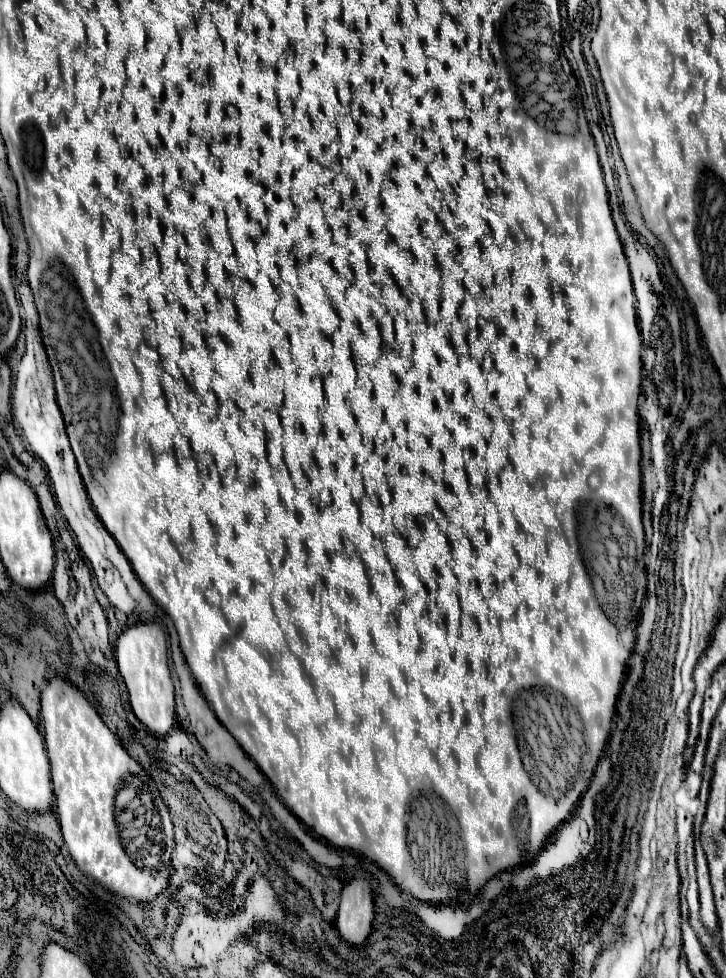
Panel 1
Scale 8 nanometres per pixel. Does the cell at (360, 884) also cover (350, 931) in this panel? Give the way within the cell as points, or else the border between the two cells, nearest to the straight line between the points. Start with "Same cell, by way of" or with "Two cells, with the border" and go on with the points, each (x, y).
Same cell, by way of (357, 908)

